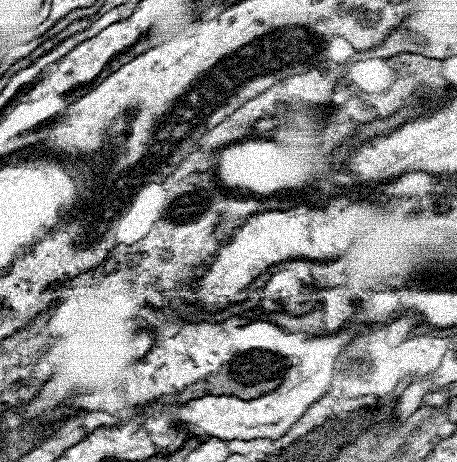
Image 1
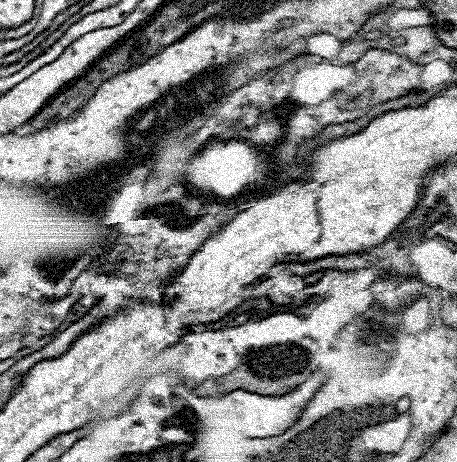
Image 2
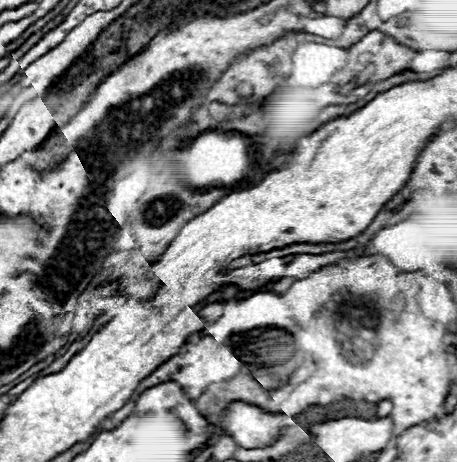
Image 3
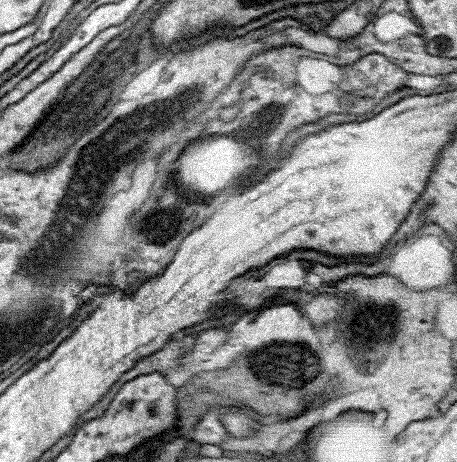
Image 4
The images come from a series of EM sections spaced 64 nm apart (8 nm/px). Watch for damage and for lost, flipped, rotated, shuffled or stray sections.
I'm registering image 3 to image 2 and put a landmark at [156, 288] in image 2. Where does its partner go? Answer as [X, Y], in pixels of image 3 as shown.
[152, 300]

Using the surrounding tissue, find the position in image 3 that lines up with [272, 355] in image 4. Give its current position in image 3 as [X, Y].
[257, 337]

